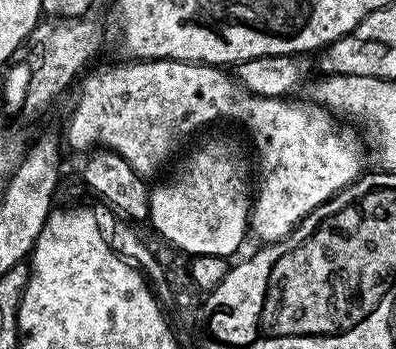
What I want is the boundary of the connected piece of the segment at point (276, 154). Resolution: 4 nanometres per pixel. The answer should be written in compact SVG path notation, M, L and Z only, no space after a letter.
M137 60L123 63L127 64L115 64L112 68L99 68L96 72L88 71L86 75L82 77L82 80L84 79L83 93L76 98L75 109L71 112L71 121L67 124L68 142L71 143L77 151L84 151L83 153L94 149L96 146L103 150L115 152L119 156L123 156L125 162L129 162L129 166L133 166L133 170L138 176L152 178L151 176L158 174L159 167L161 167L162 164L194 134L194 132L201 131L206 124L215 124L218 120L232 120L233 123L240 124L240 126L251 135L251 140L255 143L255 152L259 155L259 196L257 192L251 206L249 228L253 233L253 236L256 236L259 240L263 240L259 242L262 242L264 245L276 244L278 240L283 240L309 213L313 211L313 209L317 206L321 206L329 198L333 198L342 188L350 186L353 181L359 179L361 173L364 171L362 142L359 141L349 129L338 128L338 126L335 125L335 123L337 123L336 117L321 104L314 102L294 104L294 99L291 98L255 96L249 90L242 88L242 86L239 85L239 81L235 79L230 71L224 70L222 67L214 64L197 64L186 60Z

